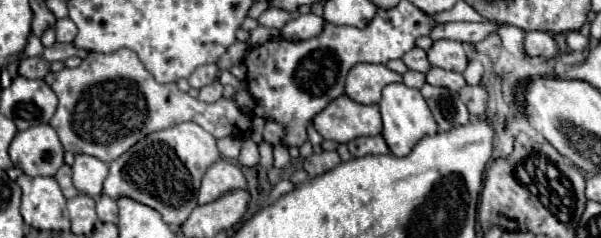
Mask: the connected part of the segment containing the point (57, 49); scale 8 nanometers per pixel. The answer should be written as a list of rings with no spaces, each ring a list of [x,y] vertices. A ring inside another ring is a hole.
[[[56,42],[51,47],[45,47],[43,51],[43,58],[48,62],[64,62],[71,56],[79,56],[80,58],[85,58],[87,55],[88,53],[85,50],[77,49],[73,43],[65,44]]]

